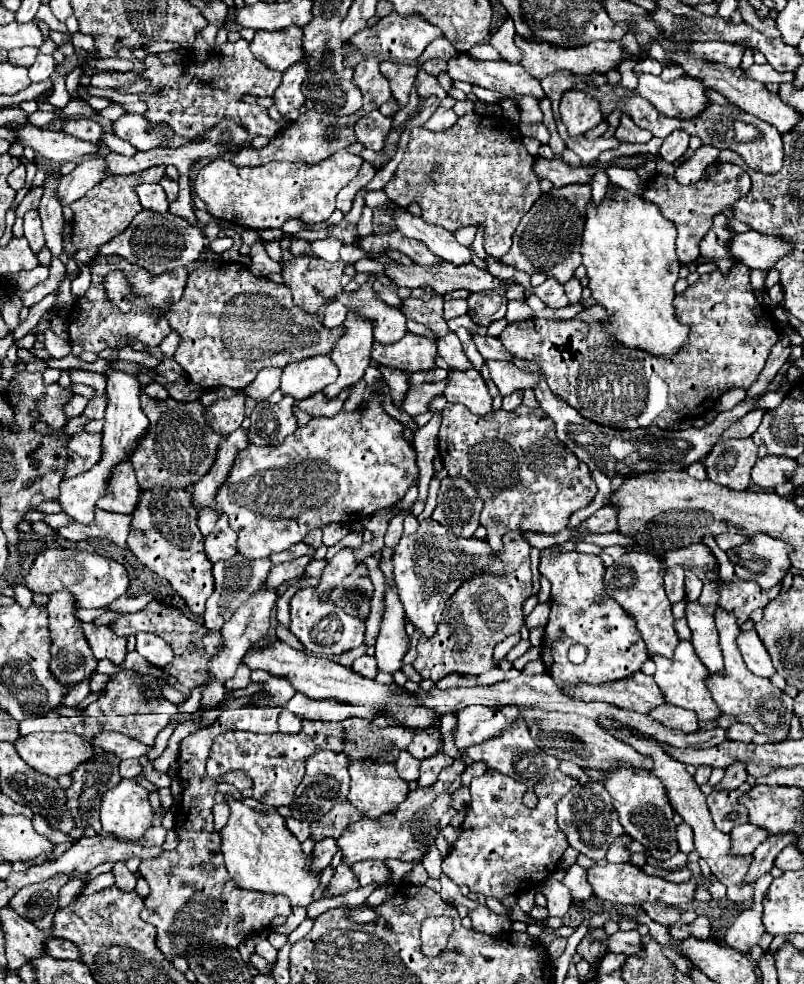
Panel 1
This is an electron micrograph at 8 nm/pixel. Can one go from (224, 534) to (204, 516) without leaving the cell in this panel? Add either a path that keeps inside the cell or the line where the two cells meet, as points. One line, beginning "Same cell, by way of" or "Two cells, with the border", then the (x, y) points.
Two cells, with the border (205, 536), (209, 535), (213, 531), (216, 521), (218, 520), (219, 514)

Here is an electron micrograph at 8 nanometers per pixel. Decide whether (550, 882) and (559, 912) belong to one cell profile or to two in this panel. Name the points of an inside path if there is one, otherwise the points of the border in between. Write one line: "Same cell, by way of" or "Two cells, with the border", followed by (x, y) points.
Same cell, by way of (557, 897)

